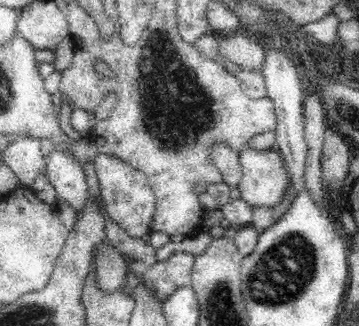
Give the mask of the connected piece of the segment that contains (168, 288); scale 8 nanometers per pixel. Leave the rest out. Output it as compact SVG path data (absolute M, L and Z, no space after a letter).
M177 251L167 261L149 265L145 273L141 273L139 277L143 285L149 287L155 299L161 301L163 305L167 297L171 297L179 287L193 287L193 275L191 275L193 265L195 265L193 255Z

